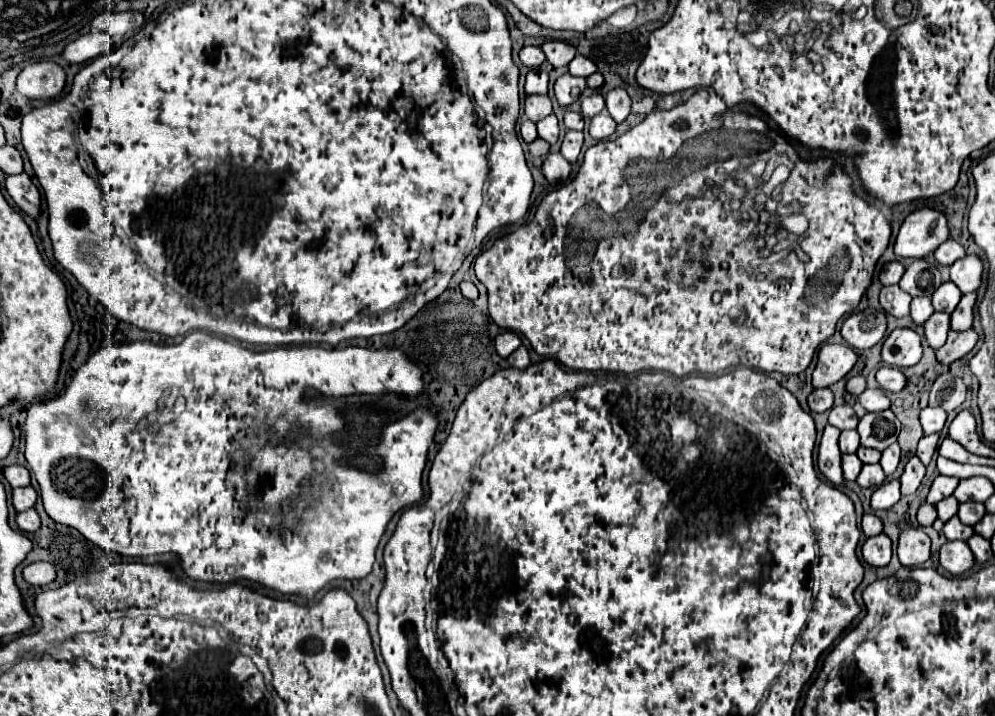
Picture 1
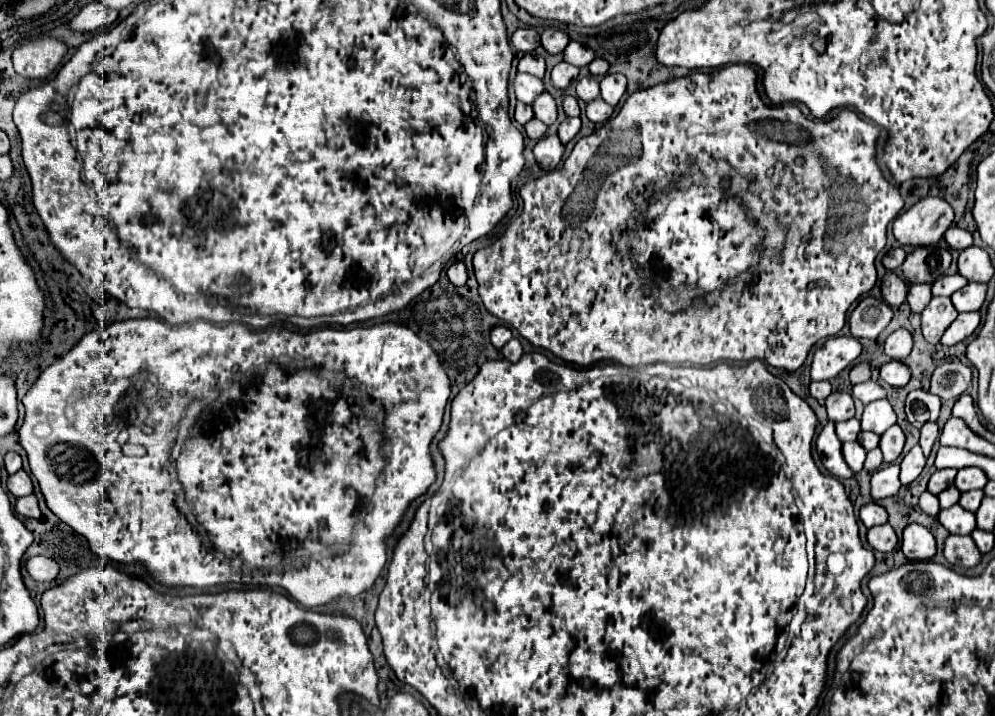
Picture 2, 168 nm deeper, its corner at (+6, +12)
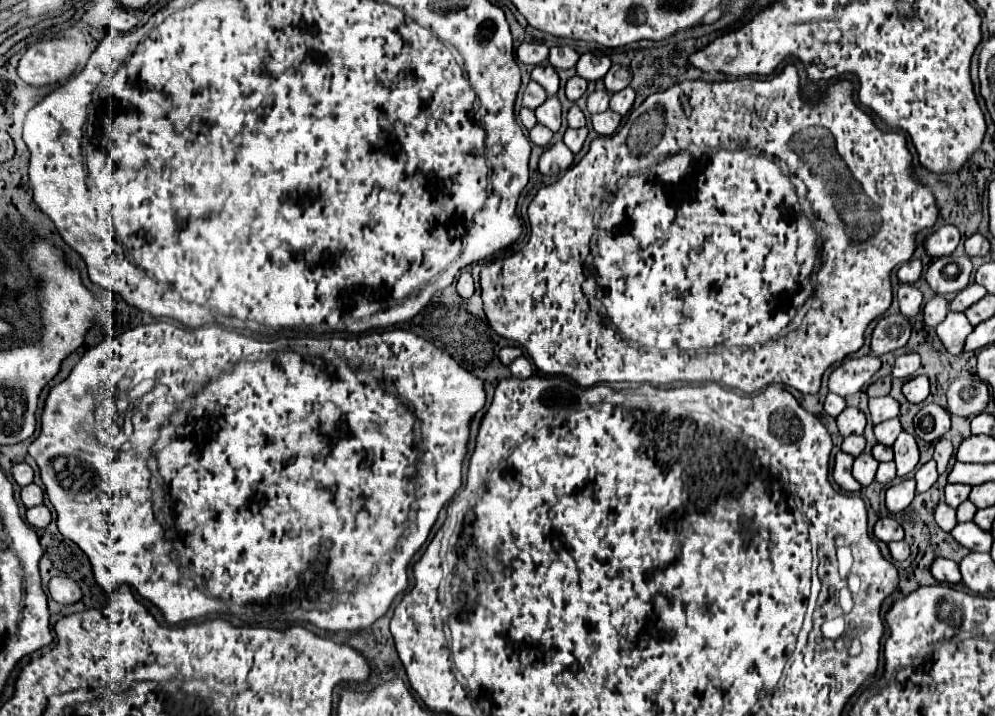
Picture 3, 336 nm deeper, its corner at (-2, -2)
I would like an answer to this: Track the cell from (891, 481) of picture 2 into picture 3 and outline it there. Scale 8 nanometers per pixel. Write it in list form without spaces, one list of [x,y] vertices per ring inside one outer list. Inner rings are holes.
[[[905,479],[887,489],[887,509],[891,513],[903,511],[915,497],[915,479]]]

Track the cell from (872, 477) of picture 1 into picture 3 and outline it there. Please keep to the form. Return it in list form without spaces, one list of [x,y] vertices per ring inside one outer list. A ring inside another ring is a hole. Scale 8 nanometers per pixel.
[[[889,461],[889,463],[879,463],[875,481],[887,485],[887,483],[891,483],[893,479],[895,479],[895,463],[893,463],[893,461]]]

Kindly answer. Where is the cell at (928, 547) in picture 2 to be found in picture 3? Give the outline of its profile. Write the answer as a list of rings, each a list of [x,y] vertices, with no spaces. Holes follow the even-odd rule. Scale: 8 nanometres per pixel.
[[[935,557],[929,565],[931,575],[939,581],[939,583],[961,583],[961,575],[959,575],[959,565],[951,559],[945,557]]]

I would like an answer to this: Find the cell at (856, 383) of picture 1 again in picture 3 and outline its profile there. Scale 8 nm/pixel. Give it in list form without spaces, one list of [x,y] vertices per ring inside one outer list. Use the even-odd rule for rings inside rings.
[[[883,377],[883,379],[877,379],[875,383],[869,385],[867,395],[869,397],[883,397],[883,395],[889,395],[889,391],[891,391],[891,377]]]

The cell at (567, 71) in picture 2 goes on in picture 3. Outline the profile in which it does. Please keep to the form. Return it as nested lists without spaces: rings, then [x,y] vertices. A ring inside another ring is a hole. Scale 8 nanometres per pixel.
[[[575,75],[575,77],[571,77],[571,79],[567,81],[567,85],[565,85],[565,95],[567,95],[569,101],[577,101],[577,99],[585,93],[585,89],[587,89],[587,81],[585,81],[583,77]]]

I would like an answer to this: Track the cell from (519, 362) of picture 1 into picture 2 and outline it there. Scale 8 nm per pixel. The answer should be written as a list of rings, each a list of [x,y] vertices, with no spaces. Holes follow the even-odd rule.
[[[511,339],[511,341],[501,349],[501,353],[503,353],[503,357],[505,357],[507,361],[517,363],[517,361],[521,359],[521,355],[523,355],[523,347],[521,347],[519,339]]]

